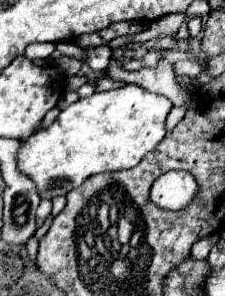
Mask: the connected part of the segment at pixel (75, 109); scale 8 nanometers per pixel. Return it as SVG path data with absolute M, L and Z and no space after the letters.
M137 84L79 98L61 110L49 128L35 132L21 144L17 168L35 182L39 198L53 200L55 196L65 196L89 176L137 166L163 140L165 118L171 108L169 98L147 92Z

